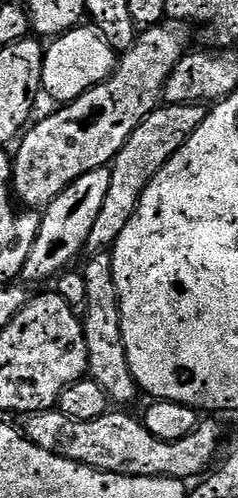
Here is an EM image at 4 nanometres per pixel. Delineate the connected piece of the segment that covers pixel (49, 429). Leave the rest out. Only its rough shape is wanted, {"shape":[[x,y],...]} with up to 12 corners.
{"shape":[[111,410],[76,422],[32,412],[26,439],[112,474],[186,482],[219,459],[222,432],[203,419],[164,442]]}

